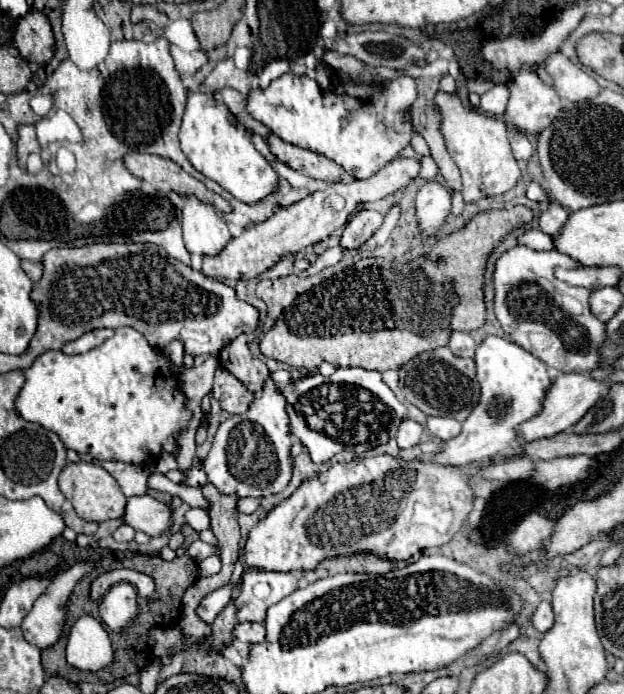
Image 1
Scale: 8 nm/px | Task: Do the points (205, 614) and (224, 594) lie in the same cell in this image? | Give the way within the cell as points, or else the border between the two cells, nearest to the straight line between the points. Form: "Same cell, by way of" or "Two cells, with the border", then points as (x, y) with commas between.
Same cell, by way of (206, 615)

